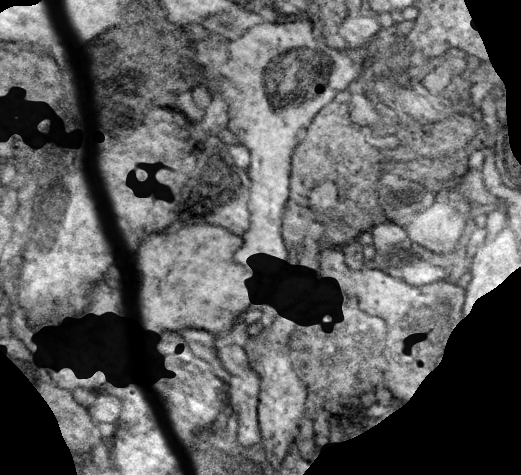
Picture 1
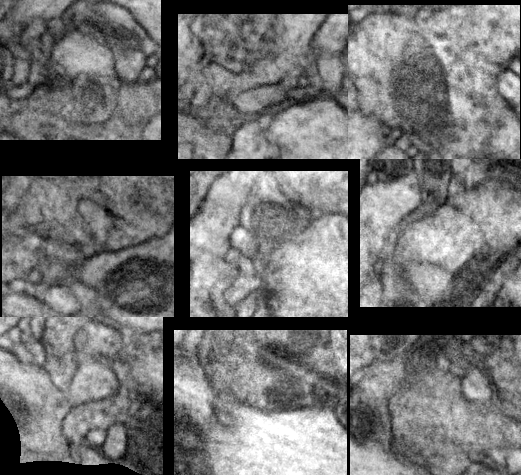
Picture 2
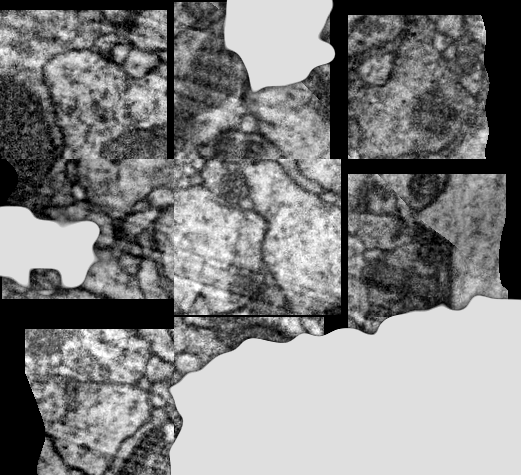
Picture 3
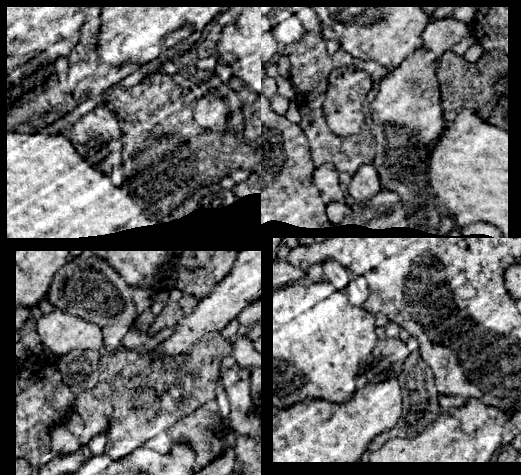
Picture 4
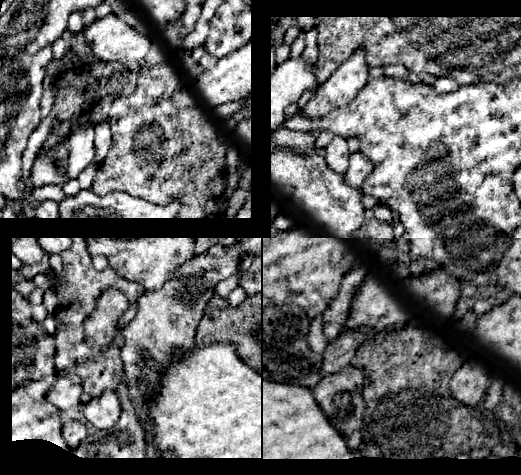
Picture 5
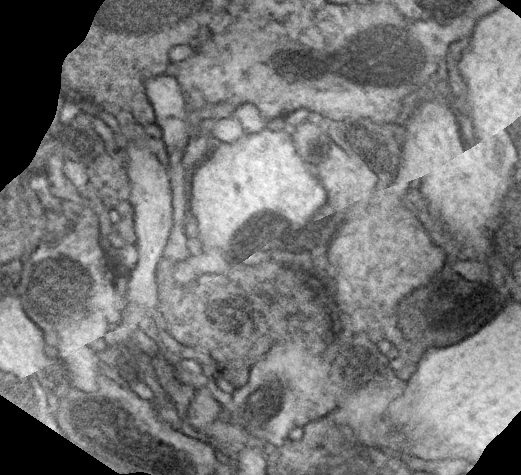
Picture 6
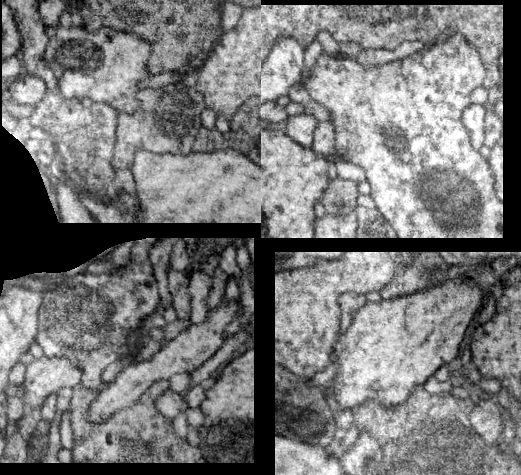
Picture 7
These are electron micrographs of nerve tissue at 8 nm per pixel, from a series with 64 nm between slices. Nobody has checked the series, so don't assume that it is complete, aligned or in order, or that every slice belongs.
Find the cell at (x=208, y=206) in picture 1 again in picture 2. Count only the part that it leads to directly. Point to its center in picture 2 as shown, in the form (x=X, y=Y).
(x=274, y=220)

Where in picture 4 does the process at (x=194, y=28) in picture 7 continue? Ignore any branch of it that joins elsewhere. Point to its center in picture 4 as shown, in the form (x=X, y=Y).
(x=157, y=404)

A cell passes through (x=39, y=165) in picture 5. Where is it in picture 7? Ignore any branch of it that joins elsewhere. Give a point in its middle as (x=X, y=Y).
(x=50, y=10)

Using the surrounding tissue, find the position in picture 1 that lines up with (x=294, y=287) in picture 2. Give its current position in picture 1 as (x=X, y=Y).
(x=168, y=140)

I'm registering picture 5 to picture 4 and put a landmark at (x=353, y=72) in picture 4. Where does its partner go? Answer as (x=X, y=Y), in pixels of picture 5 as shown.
(x=119, y=289)

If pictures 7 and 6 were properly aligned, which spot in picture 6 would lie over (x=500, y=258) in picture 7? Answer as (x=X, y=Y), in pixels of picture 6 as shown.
(x=431, y=79)

